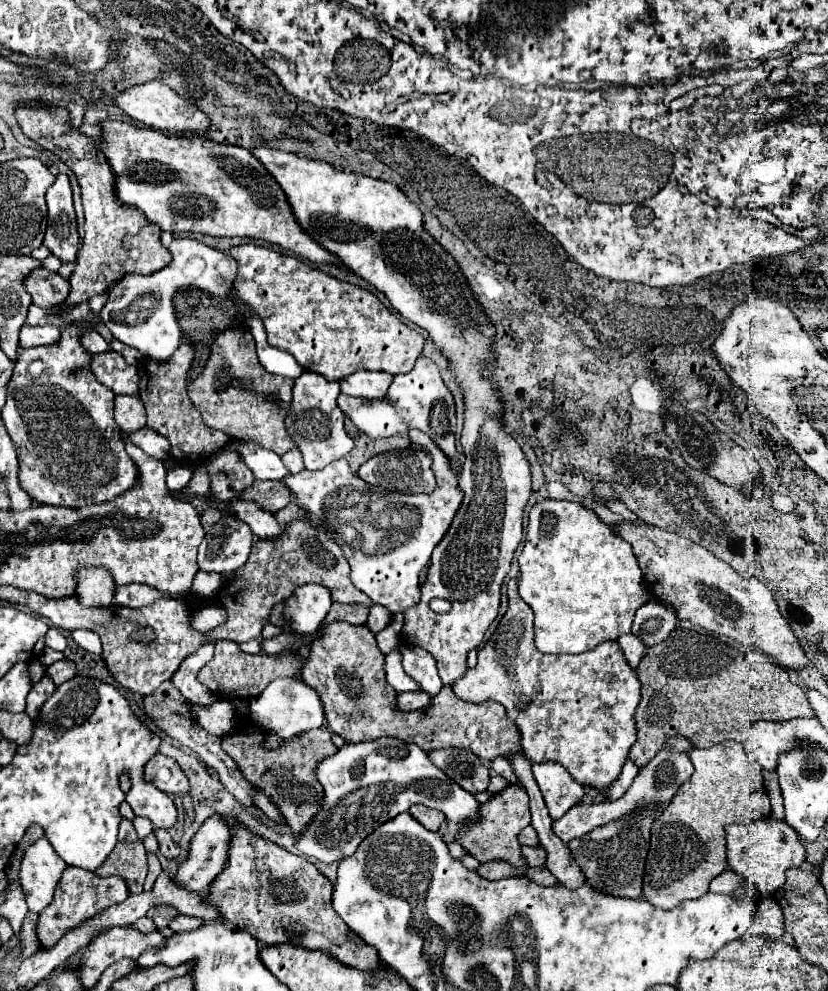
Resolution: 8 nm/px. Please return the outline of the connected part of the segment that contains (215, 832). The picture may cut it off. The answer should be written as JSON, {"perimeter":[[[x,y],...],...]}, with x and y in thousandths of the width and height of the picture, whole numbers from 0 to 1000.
{"perimeter":[[[256,822],[232,845],[229,863],[217,873],[213,891],[225,897],[249,899],[256,887],[268,881],[275,871],[278,835],[271,824]]]}

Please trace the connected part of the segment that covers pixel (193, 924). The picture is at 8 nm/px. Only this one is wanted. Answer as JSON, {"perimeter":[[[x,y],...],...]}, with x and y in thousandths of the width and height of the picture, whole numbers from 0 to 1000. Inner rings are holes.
{"perimeter":[[[215,923],[215,925],[210,925],[210,927],[203,931],[203,935],[205,935],[208,939],[232,939],[232,937],[237,937],[242,931],[244,931],[244,929],[237,927],[237,925]]]}

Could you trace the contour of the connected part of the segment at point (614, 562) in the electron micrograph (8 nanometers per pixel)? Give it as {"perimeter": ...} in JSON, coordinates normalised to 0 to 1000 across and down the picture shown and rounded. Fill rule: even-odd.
{"perimeter":[[[657,504],[640,514],[635,548],[626,568],[628,602],[645,617],[645,647],[655,659],[705,659],[729,647],[744,647],[749,641],[761,639],[768,615],[783,606],[783,594],[763,552],[744,542],[715,514],[693,506]]]}

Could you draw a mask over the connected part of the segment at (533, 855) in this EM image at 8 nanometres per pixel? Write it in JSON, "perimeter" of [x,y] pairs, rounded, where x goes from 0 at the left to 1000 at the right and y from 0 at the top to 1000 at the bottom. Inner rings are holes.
{"perimeter":[[[630,855],[630,867],[640,873],[640,875],[652,875],[657,873],[657,857],[655,855]]]}

